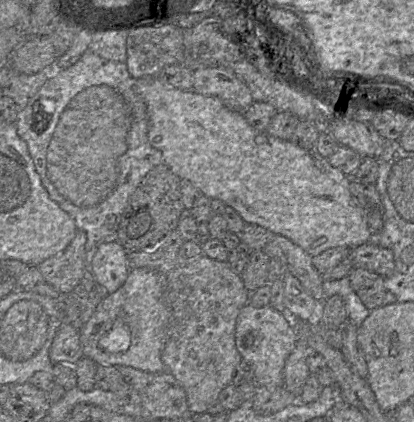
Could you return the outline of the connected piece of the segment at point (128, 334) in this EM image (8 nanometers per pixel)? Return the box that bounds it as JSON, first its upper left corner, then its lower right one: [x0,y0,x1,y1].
[79,268,170,374]

